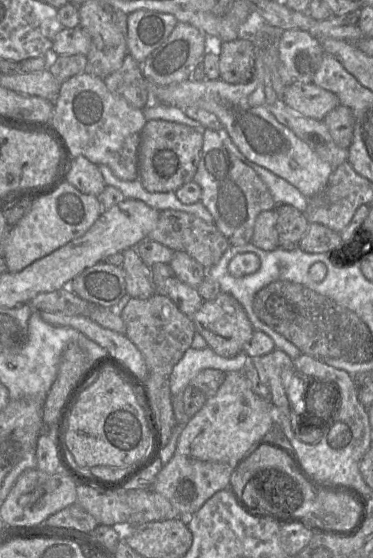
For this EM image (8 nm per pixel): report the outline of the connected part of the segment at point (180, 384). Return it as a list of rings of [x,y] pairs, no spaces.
[[[190,347],[174,366],[170,376],[172,396],[183,395],[191,380],[203,369],[217,369],[223,372],[243,371],[251,359],[245,352],[232,358],[221,357],[211,348],[193,349]]]

